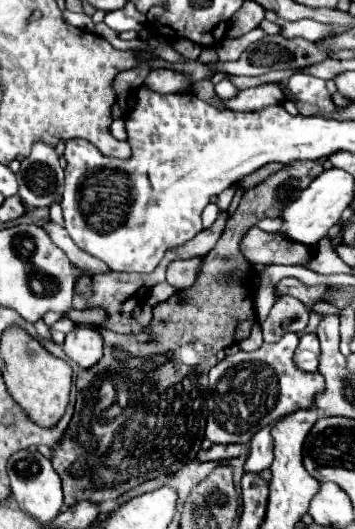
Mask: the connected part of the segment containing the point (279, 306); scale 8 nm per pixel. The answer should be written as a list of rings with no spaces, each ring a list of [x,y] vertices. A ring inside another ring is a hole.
[[[292,296],[276,297],[272,311],[260,325],[264,341],[278,341],[288,331],[304,331],[308,325],[308,309]]]

